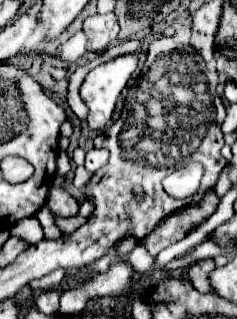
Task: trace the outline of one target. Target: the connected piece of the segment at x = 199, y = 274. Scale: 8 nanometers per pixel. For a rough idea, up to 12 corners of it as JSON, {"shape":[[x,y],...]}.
{"shape":[[213,260],[189,266],[187,276],[199,292],[211,292],[209,272]]}

